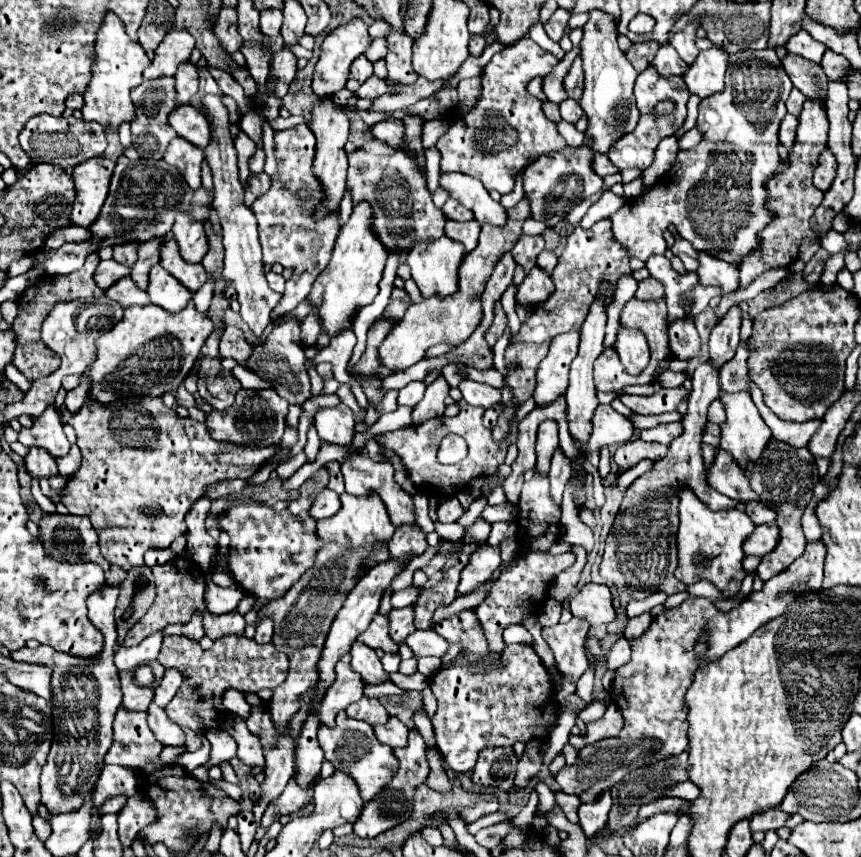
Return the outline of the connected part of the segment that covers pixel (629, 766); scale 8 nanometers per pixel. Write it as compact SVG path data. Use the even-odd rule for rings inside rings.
M808 542L806 552L794 560L786 572L770 578L760 592L752 592L732 612L722 614L712 606L710 600L688 596L680 606L656 614L648 630L640 638L630 640L632 658L628 664L616 670L616 678L610 688L610 700L620 708L624 728L616 738L606 738L582 748L578 752L578 766L564 766L556 776L560 790L564 794L576 794L580 802L596 802L604 790L610 790L628 772L688 750L688 720L682 718L686 716L684 695L692 684L698 666L702 662L722 658L728 650L750 638L758 626L778 618L794 596L820 590L824 558L824 542ZM698 640L708 642L708 650L702 658L694 656L694 646Z

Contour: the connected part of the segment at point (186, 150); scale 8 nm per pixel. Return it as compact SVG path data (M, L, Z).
M176 136L170 146L168 152L164 152L164 162L168 162L172 168L180 170L180 174L184 174L184 180L188 182L188 186L192 188L200 188L200 164L204 160L204 152L196 146L192 146L190 142L184 142L184 138Z

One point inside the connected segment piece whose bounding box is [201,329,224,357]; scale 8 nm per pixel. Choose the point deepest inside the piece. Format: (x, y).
(211, 346)

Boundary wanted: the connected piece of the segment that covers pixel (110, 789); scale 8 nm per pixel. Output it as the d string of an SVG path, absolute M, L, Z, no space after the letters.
M104 766L100 780L96 782L96 788L92 792L92 822L90 822L90 834L96 832L98 820L100 820L100 808L102 804L118 794L136 794L138 778L134 770L128 770L124 766Z

